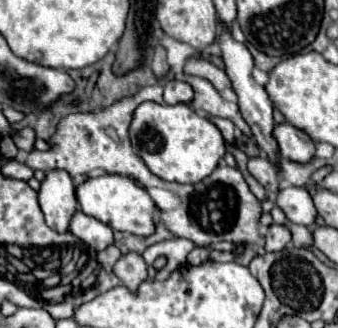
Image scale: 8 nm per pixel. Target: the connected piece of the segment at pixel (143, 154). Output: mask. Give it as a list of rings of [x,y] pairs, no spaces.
[[[141,103],[135,109],[129,137],[135,153],[145,161],[145,165],[157,177],[177,183],[199,183],[209,177],[219,161],[225,157],[225,139],[221,131],[207,119],[195,113],[187,103],[177,105],[159,105],[159,103]]]

